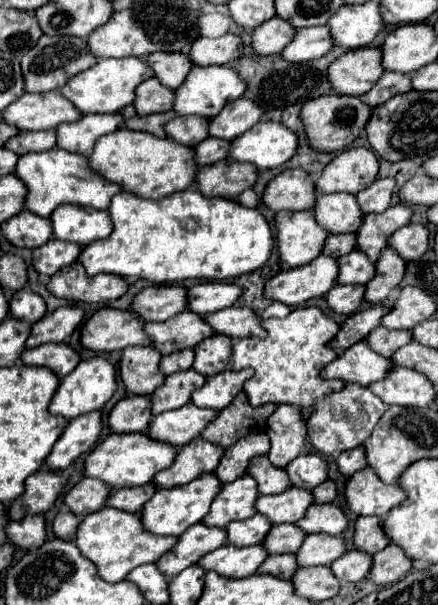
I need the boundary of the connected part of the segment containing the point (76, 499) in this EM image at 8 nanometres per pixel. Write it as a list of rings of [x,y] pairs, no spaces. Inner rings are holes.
[[[84,478],[66,494],[64,502],[76,516],[84,518],[84,516],[100,510],[106,504],[106,498],[110,496],[110,492],[112,492],[112,488],[108,484],[104,484],[102,480]]]

